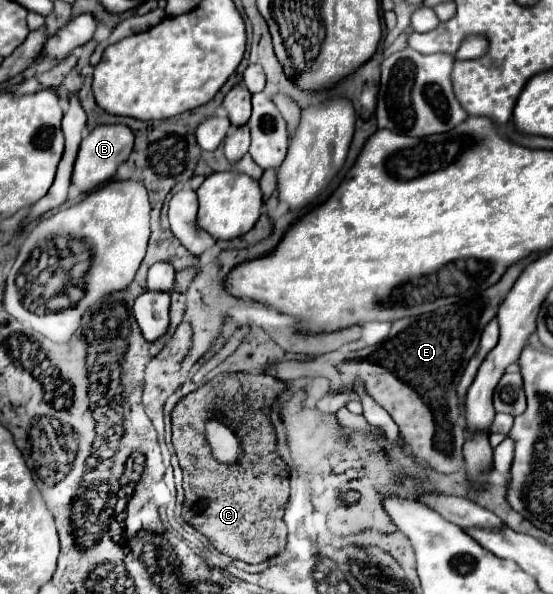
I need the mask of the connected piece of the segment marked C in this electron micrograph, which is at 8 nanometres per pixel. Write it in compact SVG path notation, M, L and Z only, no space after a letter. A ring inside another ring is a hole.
M229 373L219 375L211 381L207 381L197 391L185 395L179 399L171 413L173 423L173 447L179 457L181 469L183 469L183 489L185 489L185 501L183 501L183 519L201 531L211 545L233 557L241 559L245 563L263 563L269 557L275 557L279 551L283 551L287 545L287 525L283 521L283 513L289 501L289 465L277 455L277 435L275 427L269 419L271 405L275 399L287 389L287 385L271 375L265 373ZM215 413L215 417L229 419L229 425L237 429L239 435L243 435L245 445L245 457L237 465L221 465L211 457L211 449L205 441L205 421Z

